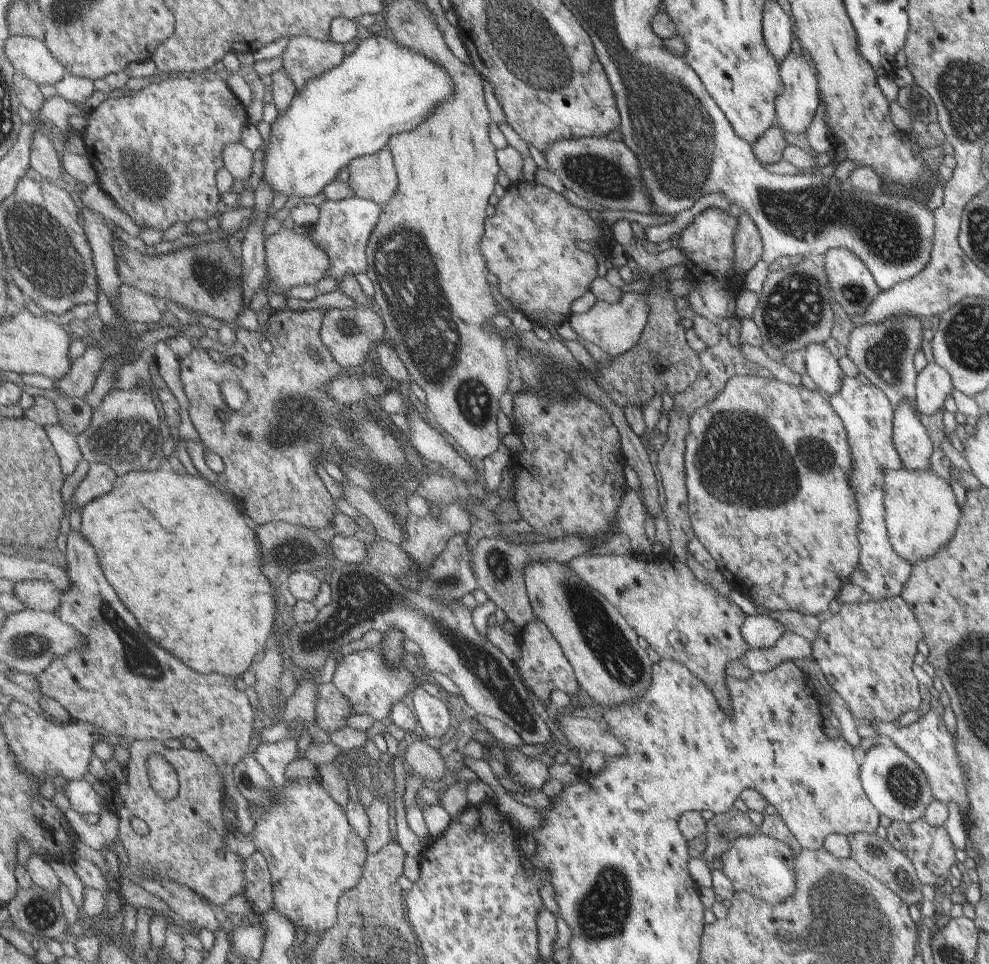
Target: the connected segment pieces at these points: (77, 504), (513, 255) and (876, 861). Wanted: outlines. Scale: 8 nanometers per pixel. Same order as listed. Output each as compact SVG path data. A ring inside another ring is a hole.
M105 463L91 464L86 477L75 491L73 508L82 510L91 500L109 494L117 477Z
M520 181L519 183L510 184L505 189L504 194L494 201L493 205L495 212L493 216L486 218L486 233L482 236L480 248L483 254L487 254L487 266L491 266L491 274L497 278L499 294L503 294L509 302L513 302L513 306L517 308L517 311L520 311L526 316L531 323L540 326L543 326L543 324L553 324L558 327L562 322L568 320L565 316L569 316L569 306L571 306L571 302L587 292L587 288L589 288L589 284L591 284L591 280L593 280L593 276L595 276L595 260L593 260L593 256L591 256L589 252L585 252L585 250L581 248L581 244L583 244L583 242L595 244L595 258L598 256L601 257L601 252L604 248L607 248L607 241L604 240L605 235L602 228L599 226L600 224L603 224L603 221L598 215L587 212L582 208L575 207L570 204L570 202L567 202L561 193L553 192L553 190L550 190L545 186L537 186L537 184L533 182L527 184L526 182Z
M856 833L849 835L847 841L849 842L850 858L857 862L863 870L867 870L868 874L873 874L875 878L879 878L879 881L883 882L884 886L887 886L889 890L893 890L903 902L907 902L907 906L914 905L914 903L922 900L921 883L917 879L917 874L911 861L903 853L891 847L886 839L881 839L878 836L869 836L868 833ZM898 869L905 871L910 876L912 891L905 893L905 886L899 884L899 882L896 884L896 872Z

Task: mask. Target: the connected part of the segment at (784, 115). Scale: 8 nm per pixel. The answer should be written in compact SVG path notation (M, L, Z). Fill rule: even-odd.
M789 51L783 60L780 62L780 77L782 78L783 92L778 94L777 100L774 102L775 119L774 125L781 130L781 132L789 132L795 135L801 134L817 106L819 106L819 92L817 92L817 83L815 82L815 74L813 70L805 64L803 57L797 56L793 51Z

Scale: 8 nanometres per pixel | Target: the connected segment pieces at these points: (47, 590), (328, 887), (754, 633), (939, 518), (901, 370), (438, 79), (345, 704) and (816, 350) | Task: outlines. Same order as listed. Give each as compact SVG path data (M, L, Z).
M22 580L14 583L13 594L25 602L26 609L39 612L58 612L63 590L51 581Z
M295 778L279 787L279 802L269 804L265 818L255 818L248 835L239 838L238 851L245 858L260 852L265 856L271 870L275 908L295 926L323 931L337 924L339 900L347 890L352 890L362 880L365 848L363 842L351 830L351 824L342 808L321 786L319 778Z
M766 614L749 616L746 615L746 621L743 622L741 636L746 640L750 649L762 649L773 647L779 636L783 634L783 626L769 618Z
M929 466L926 470L887 470L883 477L886 532L895 554L903 556L911 567L915 562L927 561L927 558L934 557L943 546L947 546L947 542L953 538L953 532L956 532L959 510L947 486L948 481L932 472Z
M891 316L879 324L856 326L847 336L848 342L845 346L846 355L857 367L857 372L862 373L872 385L885 392L886 398L895 406L899 402L907 402L913 412L917 412L913 355L917 348L923 349L923 330L921 319L915 316Z
M388 33L370 34L359 41L344 62L311 81L303 92L293 98L289 110L281 112L272 124L269 144L265 146L265 182L275 193L286 194L289 200L305 196L315 197L327 184L331 184L343 168L360 157L382 150L391 137L415 129L427 114L439 108L441 102L455 94L454 80L445 67L439 66L429 55L419 50L407 50L387 38Z
M333 682L319 684L319 704L317 723L327 732L335 732L347 726L347 718L352 715L350 700Z
M810 343L805 348L805 373L820 393L828 396L839 390L844 374L823 343Z

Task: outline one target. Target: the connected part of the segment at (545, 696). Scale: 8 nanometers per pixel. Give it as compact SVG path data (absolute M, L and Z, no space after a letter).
M535 617L531 623L521 629L516 638L520 654L513 665L526 692L533 694L541 704L550 702L549 695L553 690L560 690L570 698L574 698L579 687L577 680L571 666L562 654L561 647L547 627Z

